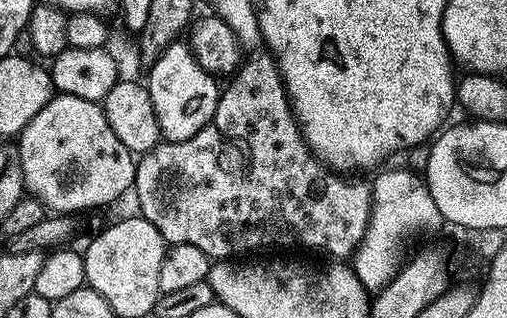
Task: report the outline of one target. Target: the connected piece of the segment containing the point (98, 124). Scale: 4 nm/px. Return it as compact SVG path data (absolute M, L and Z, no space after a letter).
M65 95L51 96L50 102L22 128L16 141L16 156L24 171L24 183L33 196L46 204L47 210L58 215L71 215L81 209L94 209L106 205L117 197L131 192L134 184L136 157L116 139L101 104L88 99L76 99Z

